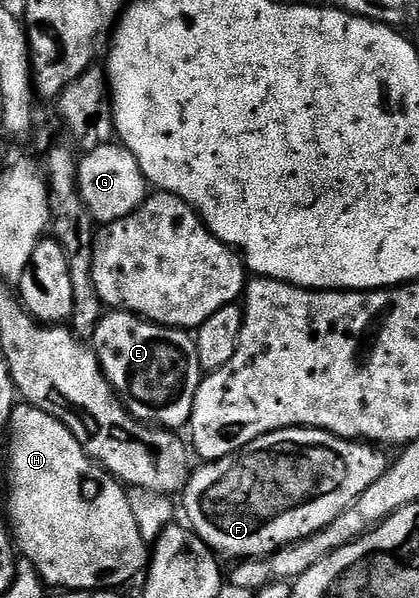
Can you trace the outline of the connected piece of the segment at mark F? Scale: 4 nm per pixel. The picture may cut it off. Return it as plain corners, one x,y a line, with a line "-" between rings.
283,427
244,449
223,459
206,461
202,468
191,474
180,503
186,506
189,526
195,535
219,556
231,555
231,560
245,561
269,557
281,547
298,543
324,529
344,509
358,500
360,493
385,473
388,459
377,446
365,441
351,441
334,435
331,431
317,431
314,427

